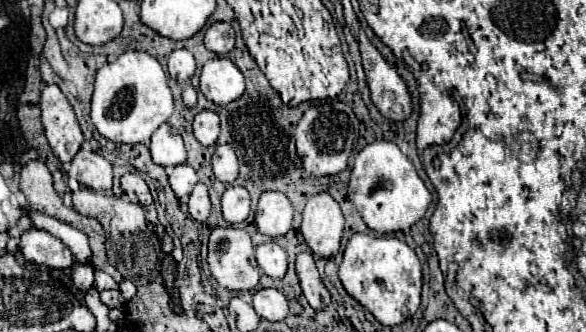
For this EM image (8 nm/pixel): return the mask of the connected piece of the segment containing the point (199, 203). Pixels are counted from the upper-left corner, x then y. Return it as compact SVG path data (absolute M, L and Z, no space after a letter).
M197 183L193 193L191 193L191 199L189 199L189 213L195 221L199 223L205 223L209 213L211 213L211 201L209 201L209 191L203 183Z

